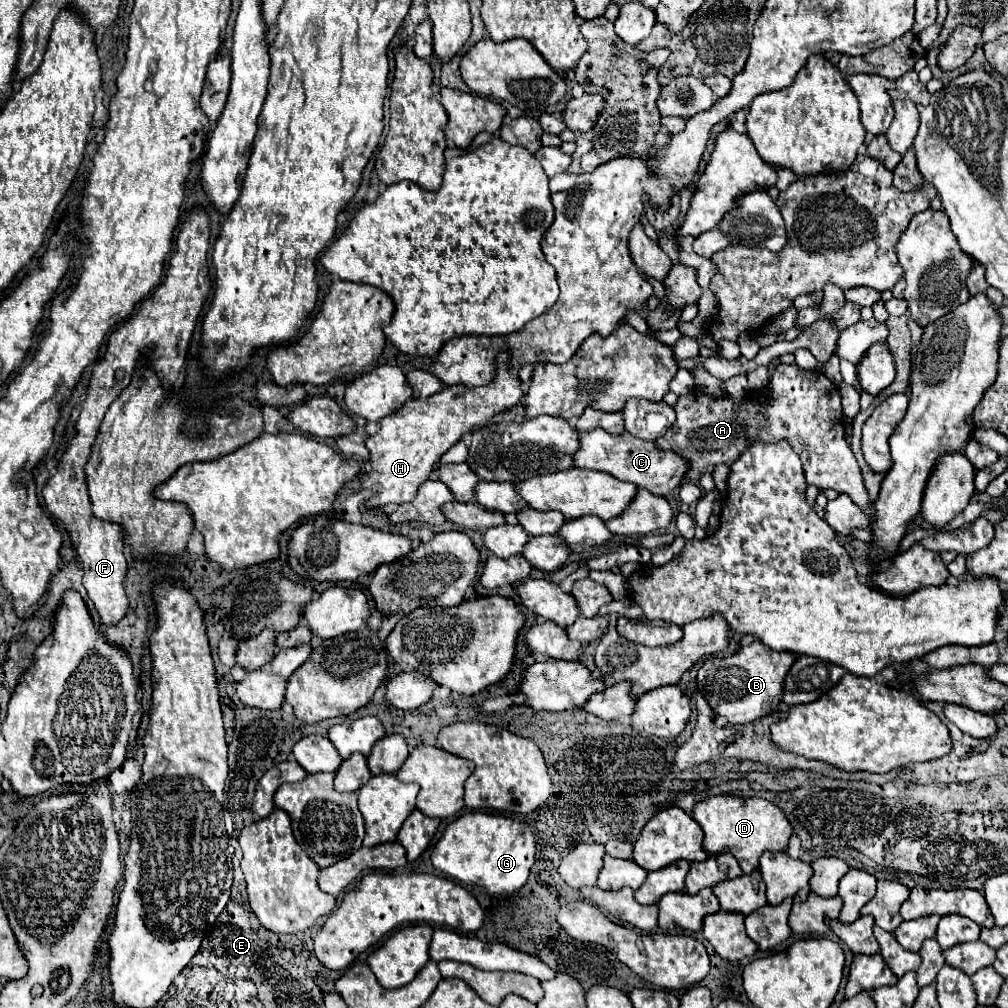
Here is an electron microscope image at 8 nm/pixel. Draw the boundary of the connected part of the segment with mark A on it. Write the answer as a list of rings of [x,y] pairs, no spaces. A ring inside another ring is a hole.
[[[781,364],[773,372],[771,388],[773,392],[765,404],[761,404],[757,398],[745,398],[737,406],[729,396],[715,400],[701,388],[695,388],[693,392],[679,396],[679,402],[673,406],[677,420],[663,438],[655,440],[655,446],[677,452],[681,458],[685,458],[689,464],[685,478],[697,482],[705,472],[711,472],[715,464],[733,464],[733,460],[747,450],[745,438],[749,436],[769,442],[787,440],[801,458],[807,484],[815,484],[823,490],[833,488],[839,494],[847,494],[865,514],[871,512],[873,502],[869,502],[857,460],[845,442],[841,396],[835,384],[823,372]]]

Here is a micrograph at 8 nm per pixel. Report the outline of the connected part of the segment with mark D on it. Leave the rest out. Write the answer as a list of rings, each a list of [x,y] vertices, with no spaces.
[[[709,796],[707,800],[695,804],[693,818],[705,832],[705,852],[711,856],[731,852],[737,858],[741,870],[747,874],[759,868],[759,858],[765,850],[785,852],[789,838],[793,836],[793,826],[785,818],[785,814],[773,802],[767,802],[763,798]]]

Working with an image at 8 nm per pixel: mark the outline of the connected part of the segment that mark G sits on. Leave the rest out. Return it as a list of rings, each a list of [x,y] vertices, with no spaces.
[[[467,812],[453,820],[431,852],[431,862],[443,874],[485,888],[490,895],[506,896],[523,888],[535,862],[535,836],[525,822],[501,814]]]

